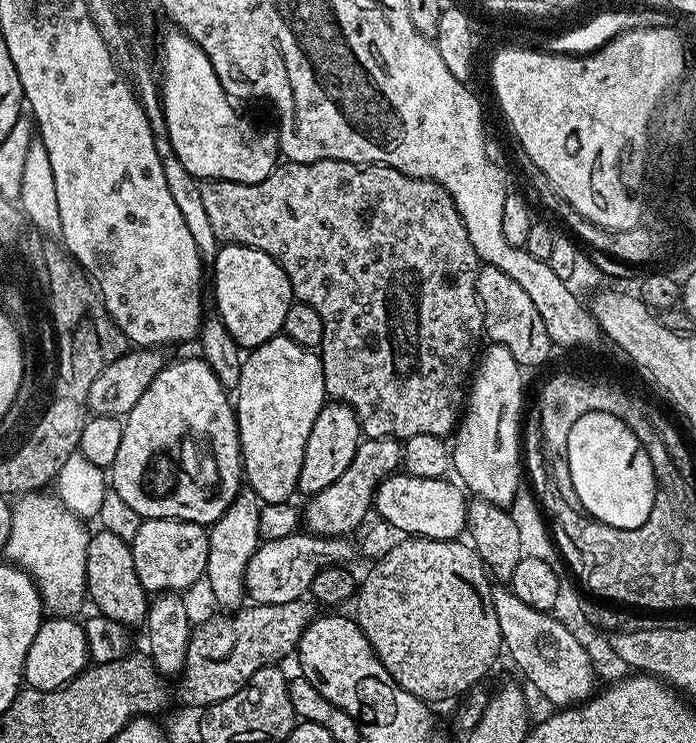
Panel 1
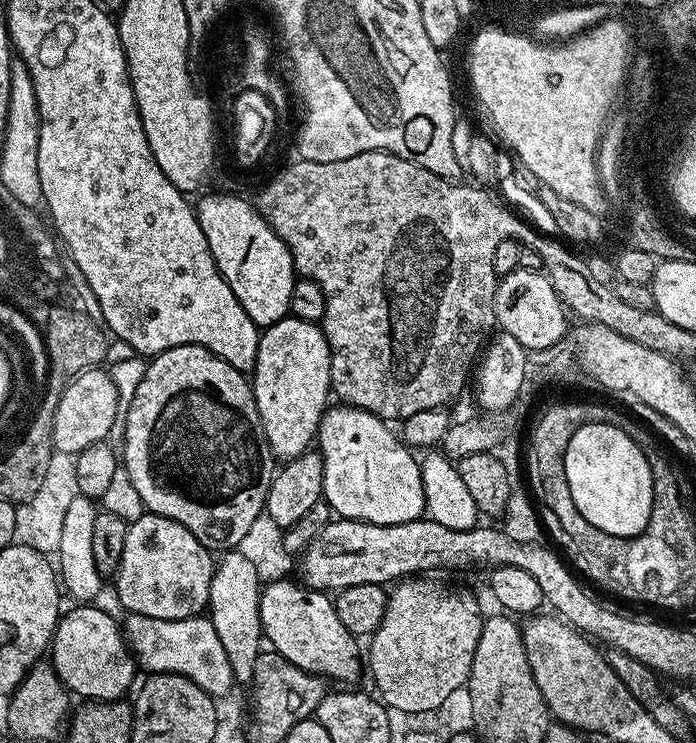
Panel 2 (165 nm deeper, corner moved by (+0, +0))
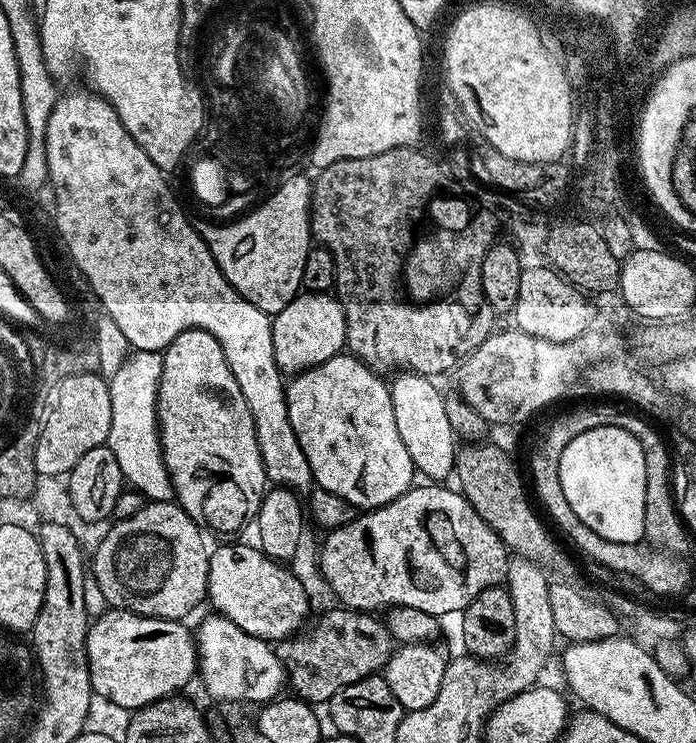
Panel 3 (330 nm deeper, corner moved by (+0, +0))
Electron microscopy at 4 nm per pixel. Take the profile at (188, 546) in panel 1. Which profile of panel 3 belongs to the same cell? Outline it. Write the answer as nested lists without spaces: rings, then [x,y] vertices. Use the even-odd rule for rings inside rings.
[[[151,501],[145,503],[137,513],[127,518],[117,519],[117,524],[105,534],[100,540],[100,545],[96,548],[96,557],[90,560],[90,576],[95,584],[102,590],[102,594],[106,596],[106,602],[114,608],[123,608],[129,612],[136,612],[139,616],[153,616],[154,618],[162,618],[163,620],[179,620],[185,619],[187,612],[192,612],[201,603],[205,603],[208,595],[208,558],[210,555],[209,545],[204,545],[205,533],[202,531],[201,525],[195,524],[192,519],[184,513],[180,505],[175,502]],[[201,532],[201,533],[200,533]],[[124,564],[128,564],[128,576],[124,576]]]

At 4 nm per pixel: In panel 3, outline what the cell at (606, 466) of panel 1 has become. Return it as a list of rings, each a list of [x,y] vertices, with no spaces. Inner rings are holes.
[[[612,425],[586,430],[562,451],[560,476],[571,509],[594,534],[623,544],[639,545],[644,540],[647,478],[638,438]]]

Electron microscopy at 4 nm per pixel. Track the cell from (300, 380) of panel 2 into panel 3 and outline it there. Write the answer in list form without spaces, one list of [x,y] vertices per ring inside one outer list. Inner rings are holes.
[[[326,292],[297,294],[286,307],[272,316],[274,358],[281,373],[295,374],[318,366],[345,351],[346,314],[339,299]]]

